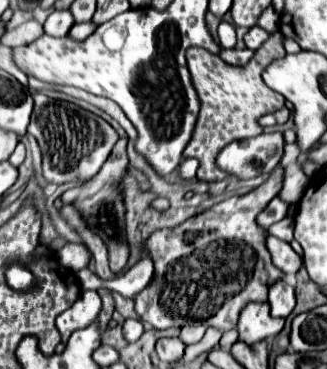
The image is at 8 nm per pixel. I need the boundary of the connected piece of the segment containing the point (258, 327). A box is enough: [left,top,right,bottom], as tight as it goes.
[238,303,284,343]

